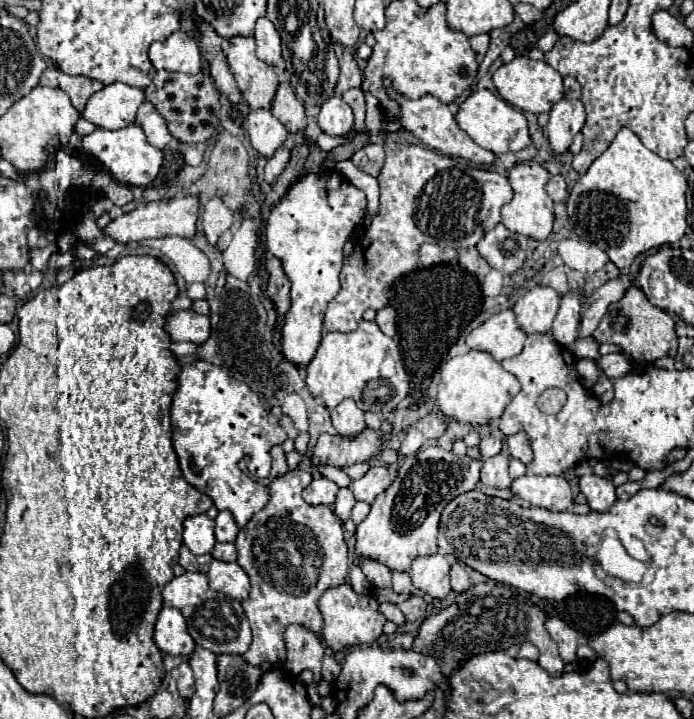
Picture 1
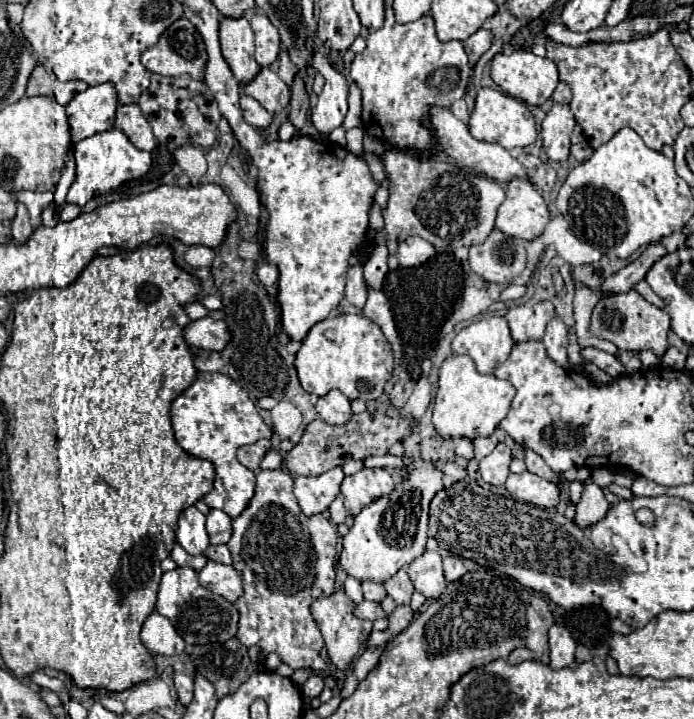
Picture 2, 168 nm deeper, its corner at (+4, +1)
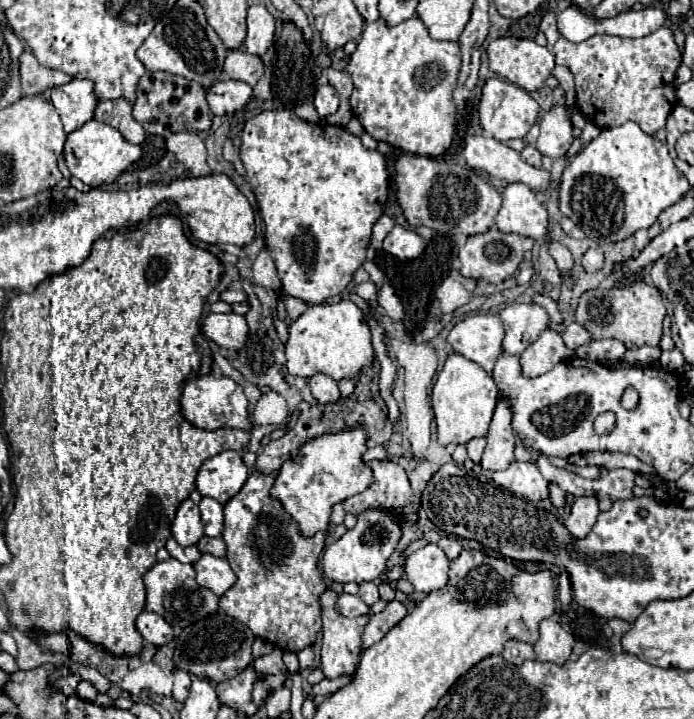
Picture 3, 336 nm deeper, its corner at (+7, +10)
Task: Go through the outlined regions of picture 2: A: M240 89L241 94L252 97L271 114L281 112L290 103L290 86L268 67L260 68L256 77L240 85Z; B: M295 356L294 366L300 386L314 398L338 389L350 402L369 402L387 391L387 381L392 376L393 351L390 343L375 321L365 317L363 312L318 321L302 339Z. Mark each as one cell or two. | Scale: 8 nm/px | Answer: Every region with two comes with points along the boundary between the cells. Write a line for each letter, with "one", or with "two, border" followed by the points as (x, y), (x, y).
A: one
B: one

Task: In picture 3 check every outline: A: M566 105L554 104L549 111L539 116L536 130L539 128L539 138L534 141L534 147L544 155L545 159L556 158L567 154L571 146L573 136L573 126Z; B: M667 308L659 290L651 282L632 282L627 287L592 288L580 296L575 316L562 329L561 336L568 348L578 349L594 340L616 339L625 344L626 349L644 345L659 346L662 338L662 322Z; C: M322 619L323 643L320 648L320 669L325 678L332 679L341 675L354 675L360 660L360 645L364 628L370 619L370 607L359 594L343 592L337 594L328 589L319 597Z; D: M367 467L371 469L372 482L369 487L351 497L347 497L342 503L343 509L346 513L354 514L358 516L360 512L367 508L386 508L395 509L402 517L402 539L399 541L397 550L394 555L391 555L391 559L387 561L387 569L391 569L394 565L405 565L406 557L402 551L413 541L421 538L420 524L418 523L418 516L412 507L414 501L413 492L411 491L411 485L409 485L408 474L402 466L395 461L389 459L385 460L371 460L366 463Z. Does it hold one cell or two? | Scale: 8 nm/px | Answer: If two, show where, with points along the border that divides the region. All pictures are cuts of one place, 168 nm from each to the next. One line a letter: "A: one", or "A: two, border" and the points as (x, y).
A: one
B: two, border (573, 320), (580, 323), (593, 340)
C: two, border (339, 595), (336, 601), (336, 609), (340, 613), (348, 617), (362, 614), (369, 615)
D: one

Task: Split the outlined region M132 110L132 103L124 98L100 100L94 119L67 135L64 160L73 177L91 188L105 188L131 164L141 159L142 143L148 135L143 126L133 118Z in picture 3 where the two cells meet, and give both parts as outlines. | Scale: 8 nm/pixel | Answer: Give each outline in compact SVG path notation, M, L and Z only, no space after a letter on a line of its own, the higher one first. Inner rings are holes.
M100 100L95 110L94 120L109 124L121 132L123 138L131 144L142 145L148 138L143 126L133 118L133 106L128 100Z
M94 119L83 124L79 130L69 133L64 145L64 160L69 172L91 188L110 185L131 164L141 159L142 154L142 145L131 144L117 128Z

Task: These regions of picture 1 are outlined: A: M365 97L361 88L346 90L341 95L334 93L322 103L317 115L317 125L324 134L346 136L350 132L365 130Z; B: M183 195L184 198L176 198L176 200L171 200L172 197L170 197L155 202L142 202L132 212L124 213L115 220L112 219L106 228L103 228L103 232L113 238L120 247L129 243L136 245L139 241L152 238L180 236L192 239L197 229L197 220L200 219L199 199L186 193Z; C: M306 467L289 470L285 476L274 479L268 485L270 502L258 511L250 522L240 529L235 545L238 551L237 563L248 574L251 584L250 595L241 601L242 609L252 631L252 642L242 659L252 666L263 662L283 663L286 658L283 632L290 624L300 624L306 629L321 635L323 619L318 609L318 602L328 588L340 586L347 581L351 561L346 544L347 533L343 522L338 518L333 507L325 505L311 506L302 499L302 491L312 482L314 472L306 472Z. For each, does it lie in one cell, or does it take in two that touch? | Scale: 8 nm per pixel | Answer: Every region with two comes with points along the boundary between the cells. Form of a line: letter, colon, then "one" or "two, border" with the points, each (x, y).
A: two, border (341, 95), (352, 110), (354, 131)
B: one
C: one

